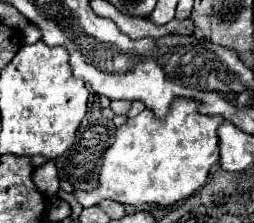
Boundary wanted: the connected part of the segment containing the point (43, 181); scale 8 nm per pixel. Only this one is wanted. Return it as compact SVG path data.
M47 161L45 165L37 167L33 173L33 183L37 185L37 189L45 195L51 197L59 191L59 177L57 177L57 169L53 161Z

